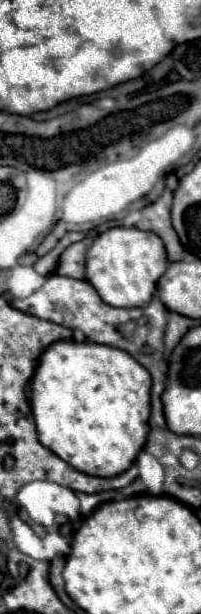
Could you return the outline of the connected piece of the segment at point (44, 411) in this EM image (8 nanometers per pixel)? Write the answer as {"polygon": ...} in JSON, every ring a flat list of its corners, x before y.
{"polygon":[[57,341,45,349,31,379,31,409,37,423,39,441,81,473,113,477,127,471,143,449,149,433,151,375,127,351,99,343]]}

